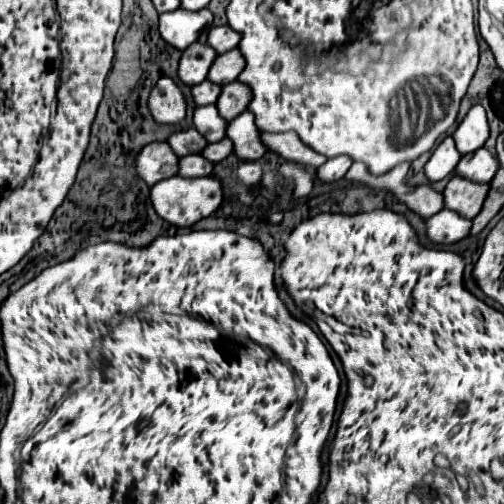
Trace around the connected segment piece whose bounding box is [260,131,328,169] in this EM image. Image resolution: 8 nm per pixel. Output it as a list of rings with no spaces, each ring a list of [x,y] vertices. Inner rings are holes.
[[[260,133],[262,143],[268,147],[268,151],[280,155],[286,161],[304,165],[304,167],[320,167],[324,165],[328,159],[324,155],[318,155],[314,149],[306,147],[298,135],[290,133]]]

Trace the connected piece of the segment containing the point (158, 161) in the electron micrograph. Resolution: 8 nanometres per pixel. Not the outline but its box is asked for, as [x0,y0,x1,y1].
[134,143,178,187]

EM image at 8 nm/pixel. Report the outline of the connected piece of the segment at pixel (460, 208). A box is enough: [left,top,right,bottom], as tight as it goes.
[444,177,486,219]

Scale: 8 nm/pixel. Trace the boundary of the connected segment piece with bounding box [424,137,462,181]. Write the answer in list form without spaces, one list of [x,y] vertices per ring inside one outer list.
[[[444,137],[442,143],[434,149],[434,153],[430,155],[424,173],[428,177],[428,181],[440,181],[446,175],[450,175],[456,167],[456,163],[460,161],[460,153],[454,147],[454,139],[452,137]]]

